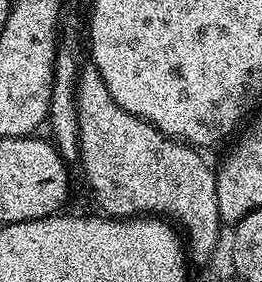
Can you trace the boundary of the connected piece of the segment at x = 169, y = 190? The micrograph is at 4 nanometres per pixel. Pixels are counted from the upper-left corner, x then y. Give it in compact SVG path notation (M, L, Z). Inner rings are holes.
M86 65L78 72L78 154L82 161L82 171L86 174L86 183L98 202L97 210L103 216L115 219L132 219L135 217L161 217L171 224L180 226L184 232L184 243L191 260L206 263L210 254L218 247L218 234L224 230L220 209L216 205L216 174L213 166L206 164L201 150L189 143L180 143L169 135L158 131L140 117L120 109L100 73L92 65Z

